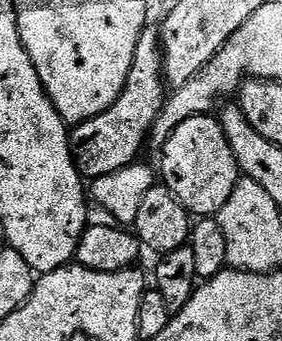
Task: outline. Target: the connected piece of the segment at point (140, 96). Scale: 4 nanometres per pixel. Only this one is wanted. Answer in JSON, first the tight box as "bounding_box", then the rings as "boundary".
{"bounding_box":[69,27,167,178],"boundary":[[[147,27],[139,35],[135,59],[131,63],[131,71],[119,99],[115,99],[107,111],[95,115],[95,119],[87,119],[80,125],[72,126],[69,146],[75,167],[82,178],[111,175],[111,171],[119,171],[134,164],[140,158],[137,156],[140,155],[141,148],[146,148],[149,132],[165,105],[166,96],[167,85],[161,67],[161,34],[156,28]]]}

